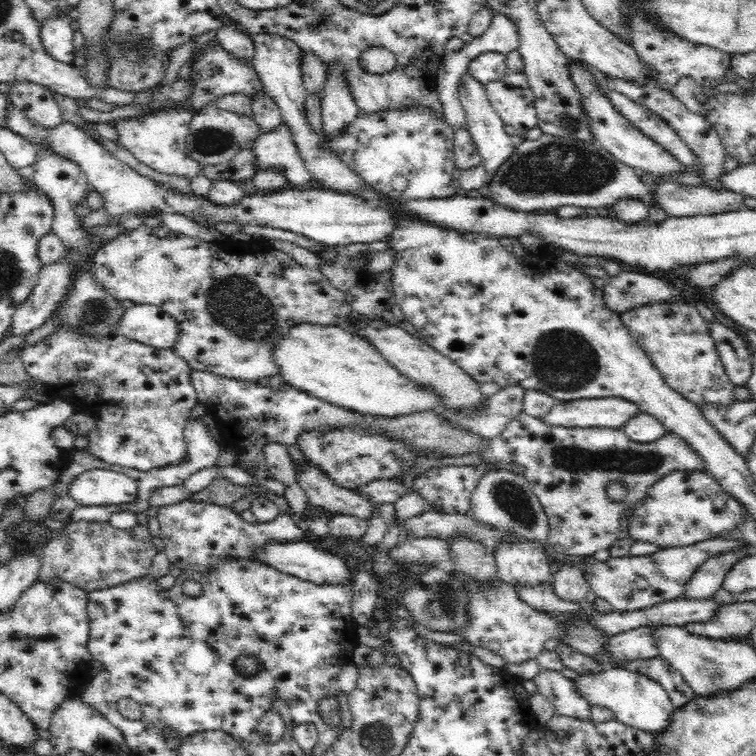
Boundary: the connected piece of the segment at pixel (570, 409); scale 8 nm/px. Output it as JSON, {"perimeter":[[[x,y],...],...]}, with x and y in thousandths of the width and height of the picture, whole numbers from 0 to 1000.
{"perimeter":[[[821,526],[753,529],[734,532],[710,554],[733,565],[820,567],[844,544],[840,534]]]}

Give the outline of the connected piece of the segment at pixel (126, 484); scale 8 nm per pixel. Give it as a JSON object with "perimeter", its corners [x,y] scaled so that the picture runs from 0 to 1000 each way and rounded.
{"perimeter":[[[126,620],[104,628],[91,644],[90,653],[106,671],[122,671],[176,664],[183,644],[161,626]]]}

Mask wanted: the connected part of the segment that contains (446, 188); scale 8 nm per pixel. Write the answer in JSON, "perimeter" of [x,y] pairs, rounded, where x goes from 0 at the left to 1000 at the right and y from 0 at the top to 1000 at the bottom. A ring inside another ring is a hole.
{"perimeter":[[[537,140],[524,146],[503,146],[492,151],[475,149],[464,163],[455,165],[455,169],[447,175],[439,176],[438,183],[433,183],[430,177],[426,179],[435,187],[434,197],[444,202],[444,206],[476,231],[492,250],[534,269],[542,265],[571,265],[601,258],[602,249],[595,242],[601,228],[601,173],[602,169],[587,155],[581,156],[565,140]],[[525,230],[534,233],[540,241],[532,253],[524,253],[519,247],[519,235]]]}

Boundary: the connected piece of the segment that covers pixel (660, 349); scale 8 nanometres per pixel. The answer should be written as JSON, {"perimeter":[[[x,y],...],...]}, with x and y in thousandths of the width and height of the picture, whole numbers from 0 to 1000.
{"perimeter":[[[881,399],[847,405],[821,414],[821,423],[862,478],[874,501],[907,529],[922,538],[938,534],[946,540],[963,540],[975,532],[958,480],[950,470],[944,446],[921,405],[914,401]]]}

